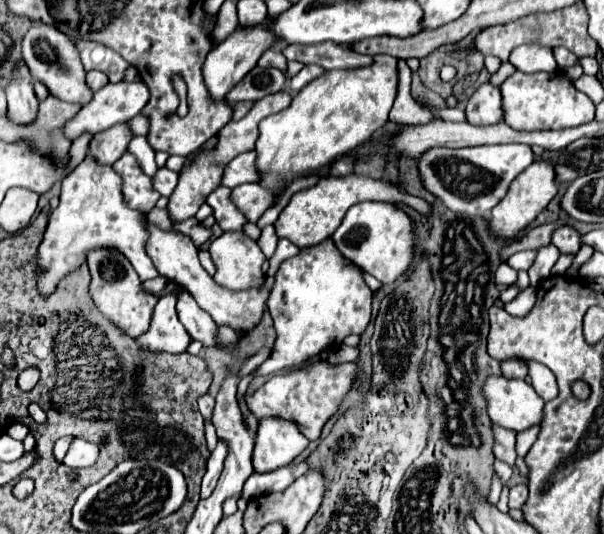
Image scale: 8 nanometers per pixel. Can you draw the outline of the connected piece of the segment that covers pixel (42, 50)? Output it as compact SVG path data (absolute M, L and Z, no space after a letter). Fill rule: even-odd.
M45 24L33 26L23 38L23 62L27 64L31 76L47 86L51 96L69 104L79 104L79 106L85 106L93 98L93 90L89 88L85 80L87 72L81 64L75 44L57 28L45 26Z

